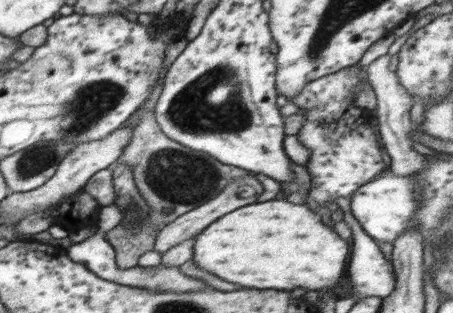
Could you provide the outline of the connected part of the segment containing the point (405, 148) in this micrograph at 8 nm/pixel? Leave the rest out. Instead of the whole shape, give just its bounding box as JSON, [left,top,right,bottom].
[364,54,427,175]

